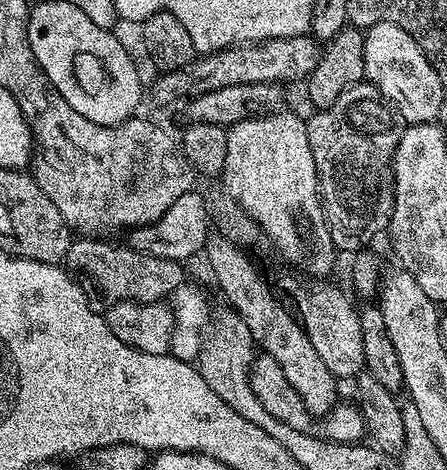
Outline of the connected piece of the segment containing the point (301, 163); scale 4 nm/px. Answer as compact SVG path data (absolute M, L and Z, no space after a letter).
M287 109L258 114L229 127L221 181L224 192L250 221L252 218L263 229L264 236L279 249L285 261L300 266L307 273L304 275L323 280L335 266L337 251L323 217L319 177L304 115Z

